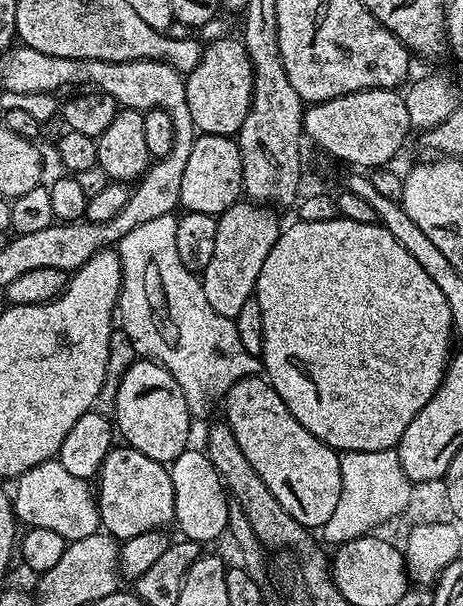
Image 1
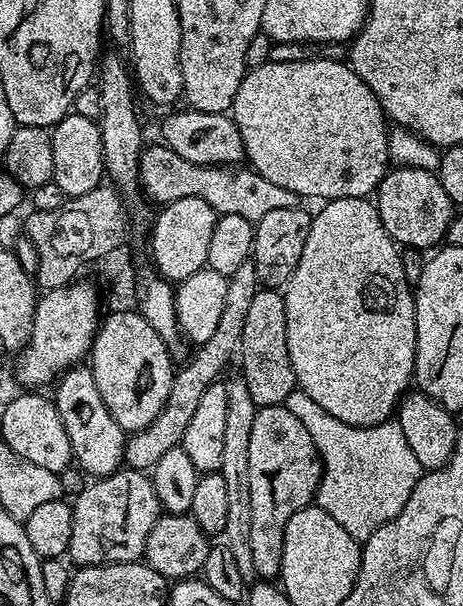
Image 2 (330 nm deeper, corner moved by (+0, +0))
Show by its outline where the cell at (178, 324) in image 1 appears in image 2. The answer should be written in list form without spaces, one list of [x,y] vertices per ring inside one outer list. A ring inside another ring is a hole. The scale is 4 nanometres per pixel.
[[[294,391],[288,395],[283,402],[283,408],[290,410],[302,426],[314,438],[314,446],[320,452],[320,462],[322,471],[320,474],[320,486],[316,489],[315,507],[326,510],[346,534],[353,536],[357,542],[363,542],[378,530],[386,522],[393,520],[406,506],[414,486],[420,481],[422,469],[418,458],[414,458],[414,450],[410,450],[410,442],[406,442],[406,434],[402,434],[402,426],[395,419],[385,420],[382,424],[374,426],[350,426],[342,422],[339,418],[334,418],[334,414],[326,414],[310,394],[302,391]]]

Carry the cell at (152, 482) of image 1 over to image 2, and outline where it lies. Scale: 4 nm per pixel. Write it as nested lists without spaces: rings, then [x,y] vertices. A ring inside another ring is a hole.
[[[91,367],[69,368],[55,381],[55,388],[54,403],[58,418],[62,418],[62,426],[66,426],[66,434],[70,434],[75,463],[80,463],[92,478],[112,476],[121,471],[125,463],[126,433],[122,426],[118,426],[118,422],[114,422],[114,414],[106,410],[106,402],[102,402],[102,394],[98,391],[98,382],[94,382]]]

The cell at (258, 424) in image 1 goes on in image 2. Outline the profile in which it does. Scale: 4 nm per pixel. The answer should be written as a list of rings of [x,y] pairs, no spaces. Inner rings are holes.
[[[275,404],[269,408],[257,407],[254,424],[250,431],[250,507],[253,518],[251,519],[250,543],[251,557],[254,558],[254,570],[257,577],[276,578],[280,575],[280,555],[286,534],[286,522],[298,514],[298,510],[309,507],[316,499],[316,489],[320,486],[322,465],[320,452],[314,446],[314,438],[286,410],[283,406]]]

